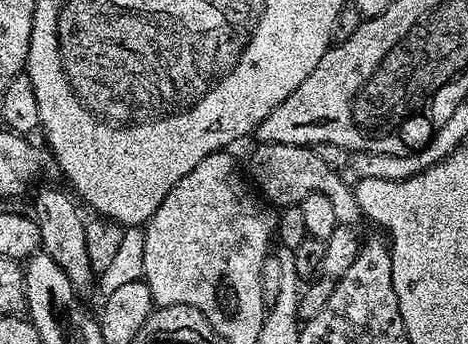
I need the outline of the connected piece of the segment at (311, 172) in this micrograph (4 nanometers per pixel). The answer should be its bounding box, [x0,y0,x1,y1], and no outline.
[247,142,362,224]

